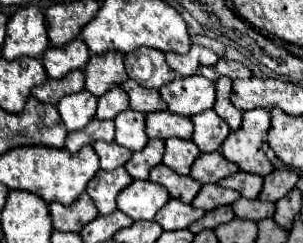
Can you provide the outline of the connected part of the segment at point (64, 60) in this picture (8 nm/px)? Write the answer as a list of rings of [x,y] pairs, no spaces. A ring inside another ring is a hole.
[[[81,39],[67,43],[67,47],[49,47],[43,53],[43,67],[51,79],[63,79],[69,71],[85,69],[89,61],[89,49]]]

